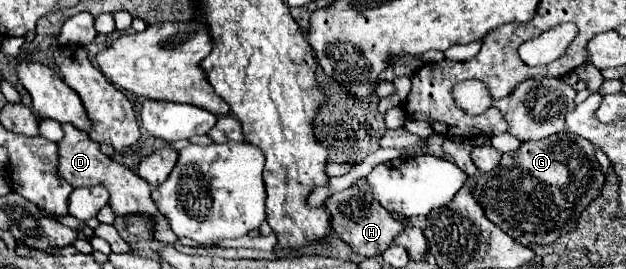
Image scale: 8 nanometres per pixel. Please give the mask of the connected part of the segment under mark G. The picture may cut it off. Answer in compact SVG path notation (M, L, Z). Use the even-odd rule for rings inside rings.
M564 130L544 140L522 142L516 152L504 154L502 162L492 172L484 172L478 176L474 186L474 198L484 208L486 218L492 220L498 228L502 228L516 242L524 246L534 246L534 244L552 244L562 234L574 230L582 210L600 194L602 184L604 184L604 174L600 172L592 144Z

